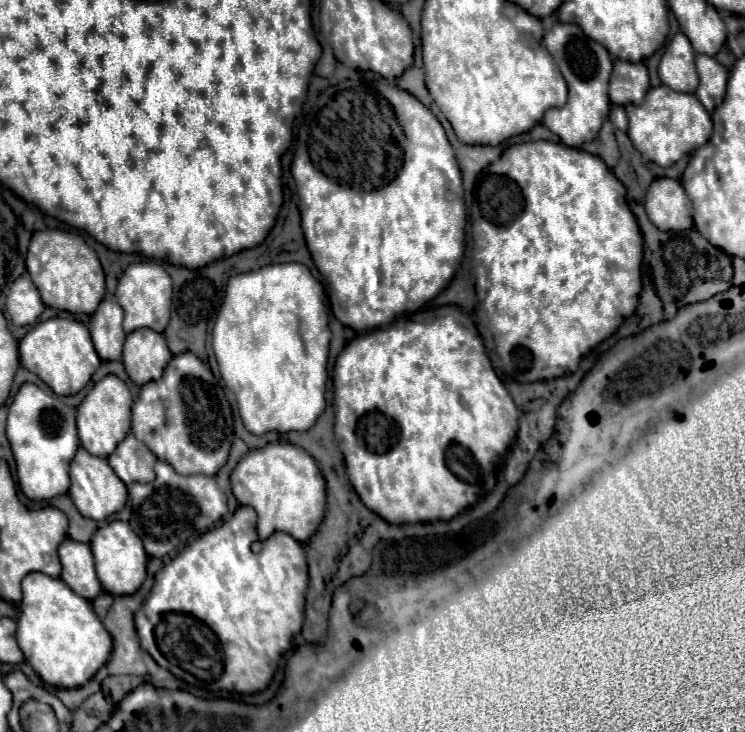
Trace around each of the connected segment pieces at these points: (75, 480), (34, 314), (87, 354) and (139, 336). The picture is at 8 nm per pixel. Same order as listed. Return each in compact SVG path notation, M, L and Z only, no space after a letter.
M82 447L78 449L76 457L70 463L70 489L68 495L72 497L76 509L94 521L102 521L108 515L120 511L126 505L128 493L126 493L126 485L120 483L120 479L116 479L116 473L112 471L112 467L108 467L108 461L102 457L94 457L88 451L84 451Z
M28 273L12 283L6 297L6 311L14 325L32 325L44 311L44 303Z
M54 317L38 323L20 339L20 363L30 373L38 375L56 395L74 395L86 387L94 371L100 367L100 357L92 347L90 331L84 323Z
M136 329L126 337L122 361L128 377L136 385L160 379L170 359L172 353L162 333L152 329Z

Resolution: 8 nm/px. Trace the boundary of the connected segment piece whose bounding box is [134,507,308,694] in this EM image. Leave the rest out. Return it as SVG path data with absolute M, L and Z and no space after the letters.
M238 507L230 521L222 523L216 529L206 531L194 543L190 543L178 557L164 565L156 573L156 583L148 599L134 615L135 627L138 613L150 617L148 621L156 627L165 613L178 611L185 615L194 615L204 621L220 639L224 654L222 677L211 685L205 685L209 691L226 690L230 693L253 694L270 683L280 655L290 649L292 639L300 633L304 619L304 595L308 587L308 565L304 551L296 539L288 533L274 533L266 541L258 539L256 533L256 511L252 507Z

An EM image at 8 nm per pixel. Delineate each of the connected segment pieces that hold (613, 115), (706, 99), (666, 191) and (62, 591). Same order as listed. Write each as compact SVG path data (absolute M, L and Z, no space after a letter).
M614 105L614 107L610 109L610 121L614 123L614 127L616 127L616 129L620 129L620 131L626 131L626 125L628 125L628 121L626 121L624 107L620 107L620 105Z
M696 55L696 71L698 71L698 77L700 77L696 97L706 107L706 111L712 113L724 99L728 69L722 67L714 57Z
M654 179L646 191L648 219L660 231L684 231L692 227L692 205L678 179Z
M28 573L22 579L22 603L20 603L20 617L18 617L18 631L16 641L22 649L26 661L30 667L40 675L40 679L48 685L74 689L84 683L88 683L94 673L106 663L110 651L112 651L112 637L104 629L102 621L92 609L92 603L88 599L80 599L62 579L54 579L44 573Z

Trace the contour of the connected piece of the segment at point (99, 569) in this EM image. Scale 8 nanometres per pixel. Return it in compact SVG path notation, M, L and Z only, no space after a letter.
M112 521L104 527L100 527L92 541L90 541L94 559L96 559L96 573L104 587L104 591L112 595L132 595L138 591L146 577L146 561L148 555L144 551L144 545L140 543L140 537L134 533L130 523L126 521Z

